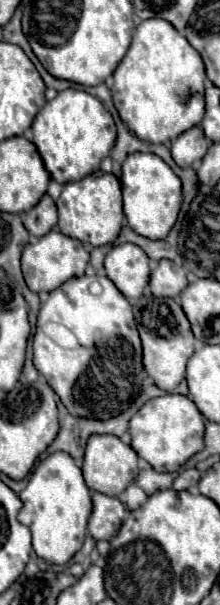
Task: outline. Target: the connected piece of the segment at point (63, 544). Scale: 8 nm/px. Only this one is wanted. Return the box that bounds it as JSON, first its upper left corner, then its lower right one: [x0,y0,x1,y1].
[17,452,91,564]

